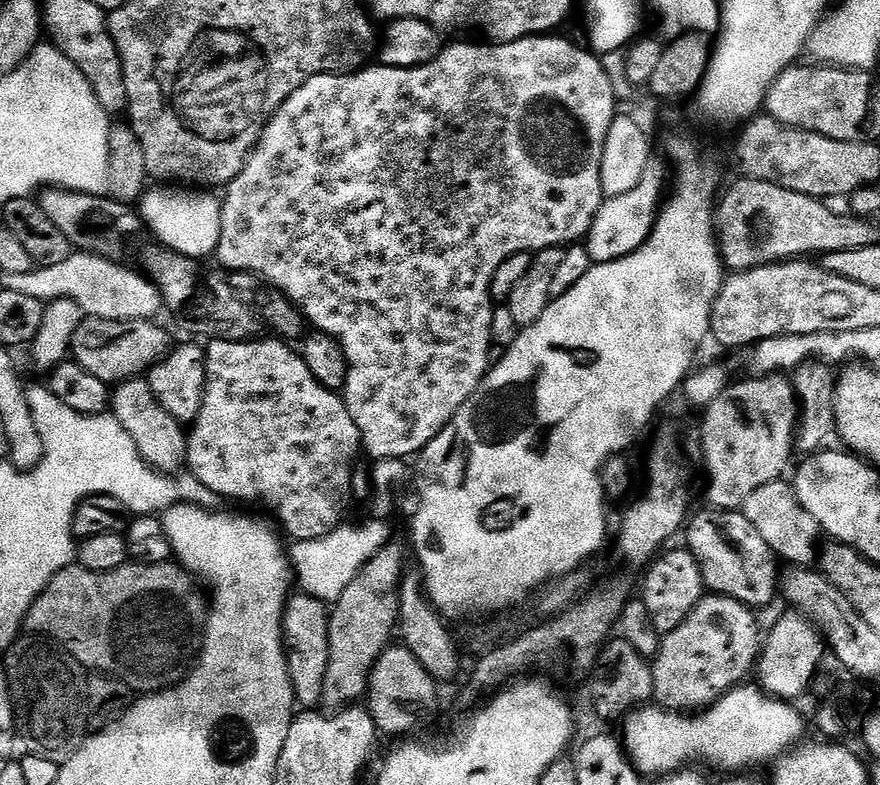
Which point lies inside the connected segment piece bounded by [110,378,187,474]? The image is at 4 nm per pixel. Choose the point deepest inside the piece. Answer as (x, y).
(160, 443)

